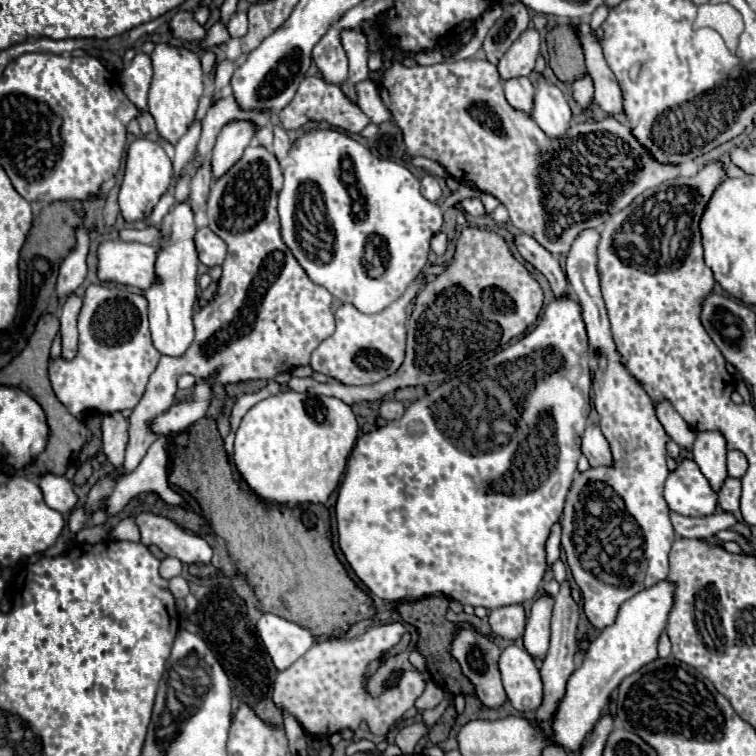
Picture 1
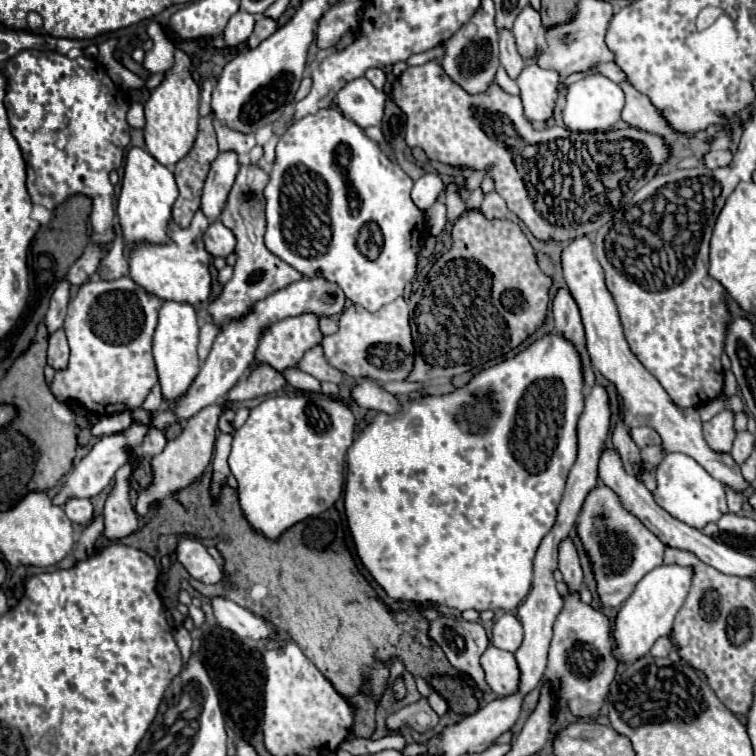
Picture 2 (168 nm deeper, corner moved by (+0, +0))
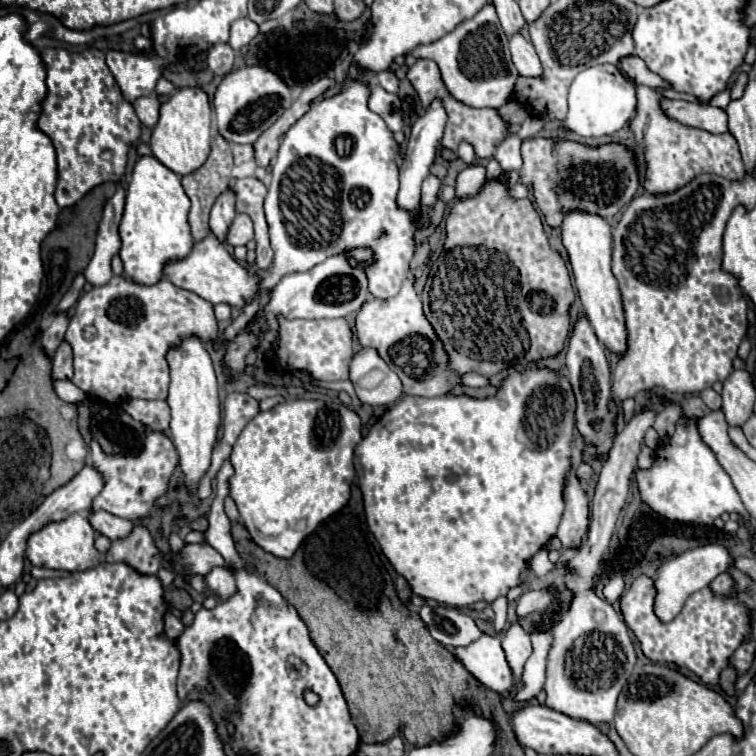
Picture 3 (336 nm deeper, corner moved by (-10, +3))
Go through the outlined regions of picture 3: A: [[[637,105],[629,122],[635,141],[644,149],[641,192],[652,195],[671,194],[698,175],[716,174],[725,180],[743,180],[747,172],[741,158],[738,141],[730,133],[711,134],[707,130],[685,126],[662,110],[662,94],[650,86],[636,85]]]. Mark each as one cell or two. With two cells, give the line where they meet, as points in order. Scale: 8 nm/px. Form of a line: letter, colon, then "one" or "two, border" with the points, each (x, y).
A: one

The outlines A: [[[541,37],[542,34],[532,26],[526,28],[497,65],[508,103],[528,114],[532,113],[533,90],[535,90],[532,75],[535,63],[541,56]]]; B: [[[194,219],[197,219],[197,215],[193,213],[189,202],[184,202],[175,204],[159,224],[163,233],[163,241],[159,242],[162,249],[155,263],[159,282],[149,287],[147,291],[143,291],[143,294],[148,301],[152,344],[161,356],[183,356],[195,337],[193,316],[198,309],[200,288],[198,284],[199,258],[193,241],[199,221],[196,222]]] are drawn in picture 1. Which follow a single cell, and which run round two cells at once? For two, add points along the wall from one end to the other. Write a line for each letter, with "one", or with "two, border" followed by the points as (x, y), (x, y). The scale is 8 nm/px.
A: two, border (531, 77), (521, 75), (508, 77), (503, 80)
B: one

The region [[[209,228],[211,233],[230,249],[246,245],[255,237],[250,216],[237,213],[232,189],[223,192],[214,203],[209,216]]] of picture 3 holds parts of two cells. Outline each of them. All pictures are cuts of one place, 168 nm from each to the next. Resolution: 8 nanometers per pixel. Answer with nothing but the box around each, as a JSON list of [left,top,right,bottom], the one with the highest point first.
[[209,189,236,243],[225,213,254,249]]

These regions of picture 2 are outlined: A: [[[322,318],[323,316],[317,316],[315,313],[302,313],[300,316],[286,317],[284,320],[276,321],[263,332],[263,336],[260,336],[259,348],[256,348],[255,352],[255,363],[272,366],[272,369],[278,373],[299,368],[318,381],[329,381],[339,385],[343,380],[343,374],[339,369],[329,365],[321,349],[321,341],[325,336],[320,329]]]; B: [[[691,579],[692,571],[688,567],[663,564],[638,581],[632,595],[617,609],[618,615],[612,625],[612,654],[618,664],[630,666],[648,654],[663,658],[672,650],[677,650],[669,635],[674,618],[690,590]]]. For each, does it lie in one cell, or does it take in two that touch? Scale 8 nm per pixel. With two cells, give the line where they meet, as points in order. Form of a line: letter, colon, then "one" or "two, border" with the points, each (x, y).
A: two, border (320, 345), (317, 344), (310, 348), (300, 358), (297, 364), (298, 367)
B: two, border (668, 636), (661, 636), (652, 645), (649, 650), (650, 653)

